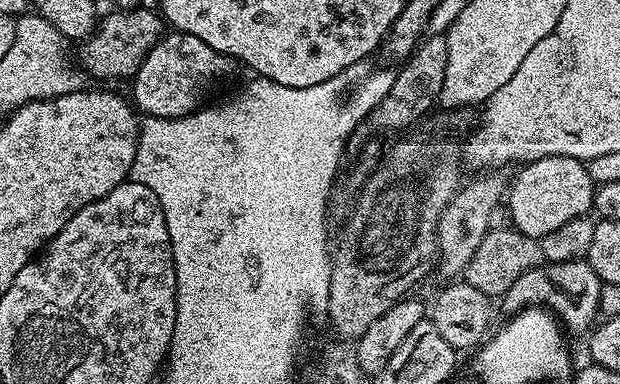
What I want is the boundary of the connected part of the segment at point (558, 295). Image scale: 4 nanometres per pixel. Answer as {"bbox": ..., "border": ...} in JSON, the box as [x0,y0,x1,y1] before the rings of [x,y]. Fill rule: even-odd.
{"bbox":[499,259,601,332],"border":[[[585,259],[562,263],[542,262],[540,267],[523,273],[523,277],[519,277],[519,281],[515,281],[515,285],[511,285],[511,289],[500,296],[499,303],[509,317],[529,308],[544,308],[556,316],[566,332],[588,332],[599,319],[597,306],[601,285],[601,278]]]}

